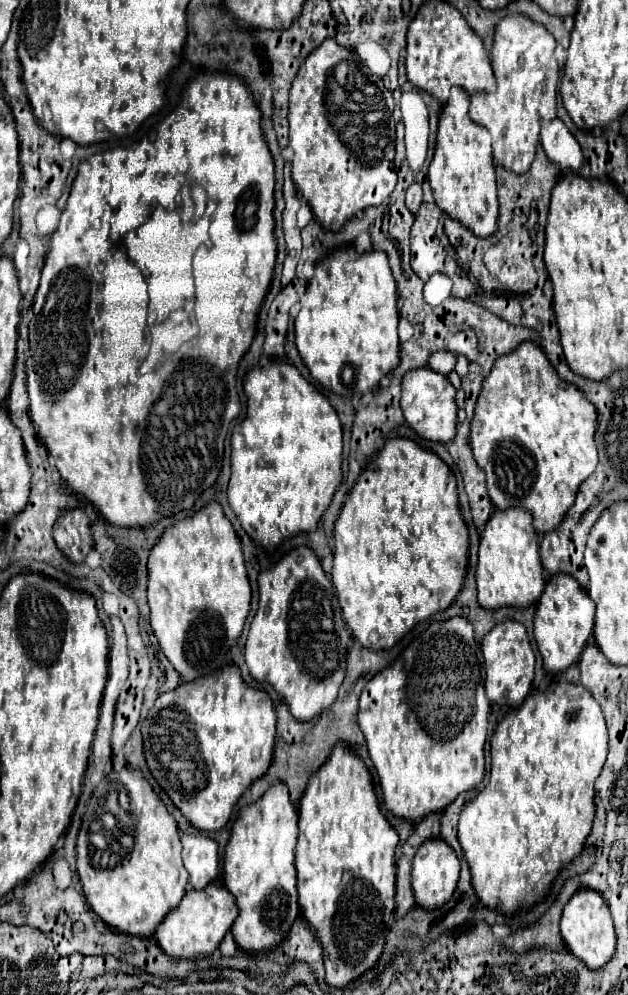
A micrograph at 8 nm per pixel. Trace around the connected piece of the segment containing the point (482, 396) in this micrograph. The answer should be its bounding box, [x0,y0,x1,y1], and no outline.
[470,342,596,532]

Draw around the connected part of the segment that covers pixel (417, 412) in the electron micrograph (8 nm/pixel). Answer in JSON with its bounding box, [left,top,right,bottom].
[400,368,456,442]

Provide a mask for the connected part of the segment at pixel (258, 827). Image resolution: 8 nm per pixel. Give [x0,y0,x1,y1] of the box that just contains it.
[224,784,300,954]

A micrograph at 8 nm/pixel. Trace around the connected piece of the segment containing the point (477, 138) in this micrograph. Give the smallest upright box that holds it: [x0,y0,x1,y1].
[428,86,498,236]

